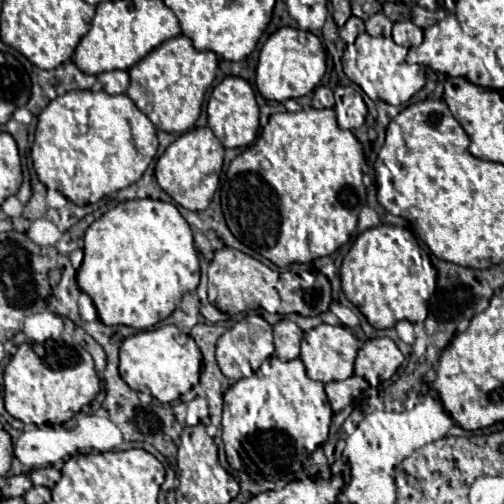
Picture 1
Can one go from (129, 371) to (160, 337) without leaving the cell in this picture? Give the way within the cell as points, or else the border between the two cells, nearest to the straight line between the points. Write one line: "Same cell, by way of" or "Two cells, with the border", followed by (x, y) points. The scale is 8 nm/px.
Same cell, by way of (137, 367)

